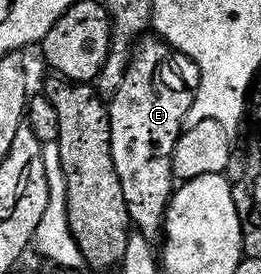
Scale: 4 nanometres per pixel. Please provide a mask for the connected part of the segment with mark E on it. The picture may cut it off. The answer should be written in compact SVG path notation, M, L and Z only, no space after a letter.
M144 38L134 52L131 67L125 73L125 81L121 89L117 89L114 99L109 103L113 165L117 169L117 177L121 177L121 189L125 189L125 205L129 209L134 230L145 236L153 245L158 244L165 234L167 207L171 203L171 196L177 190L175 166L171 158L175 155L179 136L185 130L187 114L193 102L192 88L187 88L182 73L175 68L171 58L173 52L163 39Z

